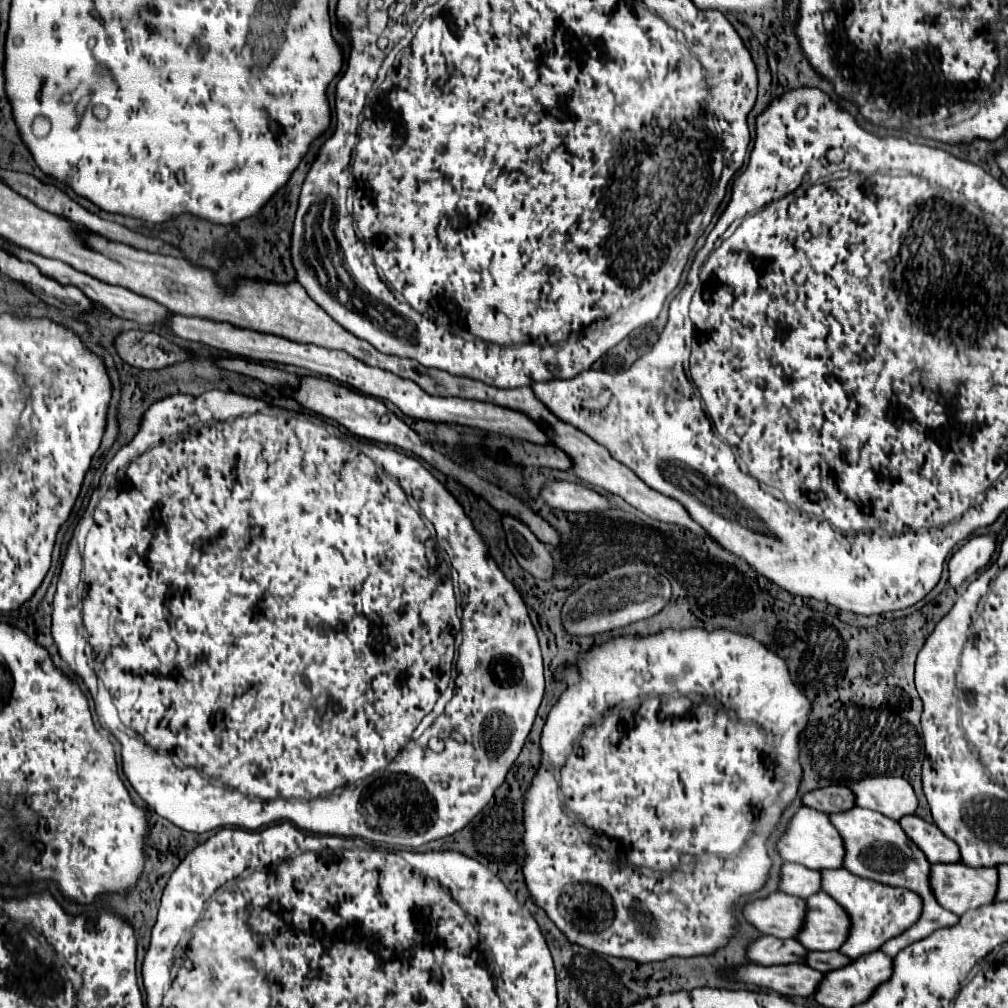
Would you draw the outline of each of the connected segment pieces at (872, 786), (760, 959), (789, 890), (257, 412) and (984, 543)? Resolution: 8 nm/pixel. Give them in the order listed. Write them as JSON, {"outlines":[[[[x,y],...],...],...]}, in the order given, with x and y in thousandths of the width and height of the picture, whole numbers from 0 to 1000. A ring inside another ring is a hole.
{"outlines":[[[[870,770],[858,772],[844,780],[848,784],[848,798],[874,806],[886,813],[894,813],[900,808],[908,808],[912,794],[906,780],[898,772]]],[[[755,929],[749,933],[741,946],[745,952],[757,958],[767,956],[797,956],[801,950],[801,940],[791,933],[773,933],[769,929]]],[[[779,857],[775,883],[785,889],[803,891],[805,887],[814,885],[814,865],[799,861],[795,857]]],[[[207,387],[207,389],[201,389],[199,393],[172,391],[172,393],[168,393],[168,395],[156,397],[156,399],[142,411],[142,415],[140,415],[140,419],[138,419],[138,429],[134,431],[134,435],[132,435],[126,442],[122,442],[122,444],[112,452],[112,456],[106,460],[106,474],[104,474],[104,468],[102,468],[102,472],[100,472],[98,488],[92,487],[92,490],[89,492],[84,509],[91,511],[94,505],[94,522],[88,526],[86,536],[84,536],[82,559],[74,533],[70,534],[68,542],[66,542],[66,548],[64,548],[64,554],[63,554],[63,560],[61,560],[57,589],[55,589],[55,593],[53,593],[51,629],[53,635],[55,635],[55,639],[57,639],[57,643],[59,643],[61,653],[63,653],[63,655],[68,659],[68,663],[84,677],[84,681],[93,693],[95,707],[98,714],[101,716],[102,722],[120,736],[120,740],[122,740],[122,746],[120,746],[120,750],[122,750],[122,766],[124,766],[124,770],[128,772],[130,780],[136,784],[136,788],[138,788],[158,810],[166,812],[166,813],[172,815],[174,819],[178,819],[178,821],[182,821],[182,823],[188,823],[188,825],[201,827],[201,825],[207,825],[207,823],[213,823],[213,821],[231,819],[242,821],[243,823],[255,823],[255,821],[265,819],[265,817],[269,817],[269,815],[287,813],[287,815],[291,815],[293,819],[297,819],[299,823],[305,823],[305,825],[311,825],[311,827],[330,827],[330,829],[344,829],[344,831],[362,831],[362,833],[368,833],[368,835],[380,835],[380,837],[388,837],[388,839],[416,841],[416,839],[420,839],[420,837],[424,837],[424,835],[428,835],[428,833],[441,831],[441,829],[445,829],[445,827],[449,827],[449,825],[461,821],[461,819],[483,800],[483,796],[487,794],[489,786],[497,780],[497,776],[501,774],[505,762],[509,760],[511,752],[515,750],[515,746],[517,746],[517,742],[519,742],[519,738],[521,738],[521,732],[523,732],[523,728],[525,728],[525,724],[527,724],[527,720],[529,720],[529,714],[531,714],[531,710],[533,710],[533,702],[535,702],[535,698],[537,698],[539,685],[541,685],[541,675],[539,675],[539,653],[537,645],[535,645],[535,637],[533,637],[531,623],[529,623],[529,619],[527,619],[527,615],[525,615],[525,609],[523,609],[523,603],[521,603],[521,597],[519,597],[519,593],[515,591],[515,587],[511,585],[511,581],[509,581],[509,579],[499,571],[499,567],[493,563],[491,556],[485,554],[483,544],[481,544],[477,532],[471,528],[471,524],[469,524],[467,516],[461,512],[457,500],[443,488],[443,484],[441,484],[426,466],[422,466],[422,464],[418,462],[416,456],[412,456],[412,454],[408,454],[408,452],[402,452],[402,450],[390,446],[390,444],[376,444],[374,440],[366,440],[366,448],[370,448],[370,450],[368,450],[368,452],[362,452],[362,448],[360,448],[360,444],[358,444],[358,438],[356,438],[354,435],[330,433],[330,429],[324,429],[324,423],[318,423],[318,421],[313,421],[313,419],[309,419],[309,417],[297,415],[297,413],[293,413],[291,409],[285,409],[285,407],[281,407],[281,405],[271,405],[271,403],[267,403],[267,401],[263,401],[263,399],[257,401],[257,405],[253,405],[253,397],[249,397],[249,395],[245,395],[245,393],[239,393],[239,391],[219,389],[219,387]],[[293,490],[295,490],[297,494],[301,492],[301,500],[305,502],[305,508],[309,510],[307,514],[309,514],[313,520],[316,520],[316,522],[309,522],[309,520],[303,520],[303,516],[295,516],[295,504],[291,502],[291,500],[293,500]],[[404,492],[408,492],[408,494],[416,500],[416,508],[418,508],[426,518],[430,518],[430,522],[432,522],[432,526],[434,526],[434,538],[436,538],[436,542],[445,550],[447,560],[449,560],[451,565],[455,567],[455,583],[457,583],[457,593],[459,593],[459,615],[457,615],[457,617],[459,617],[459,623],[457,623],[457,617],[455,617],[453,605],[451,605],[451,589],[449,589],[445,554],[443,554],[443,550],[434,542],[434,538],[428,536],[426,526],[422,524],[420,516],[416,514],[416,508],[404,498]],[[104,496],[106,496],[108,500],[116,500],[116,506],[114,506],[114,502],[104,504],[104,502],[102,502]],[[455,623],[457,623],[457,627],[459,627],[459,637],[457,637],[457,641],[455,641],[455,655],[453,655],[452,666],[452,656],[449,657],[449,649],[451,649],[449,633],[451,633],[451,629],[455,627]],[[86,627],[88,627],[88,639],[90,639],[92,645],[94,645],[92,663],[94,663],[96,671],[102,675],[102,678],[96,673],[91,662],[88,661],[88,653],[86,653]],[[450,673],[451,685],[449,685]],[[446,694],[447,698],[445,698],[443,716],[447,716],[447,720],[443,720],[443,724],[439,726],[439,734],[441,734],[441,744],[439,744],[439,748],[438,748],[438,746],[432,748],[430,744],[426,744],[426,740],[420,740],[422,734],[406,736],[406,734],[408,734],[408,728],[410,728],[410,734],[417,732],[421,724],[426,722],[430,715],[439,707]],[[447,722],[453,722],[453,726],[461,730],[461,736],[459,736],[459,738],[451,736],[451,734],[445,730],[445,724],[447,724]],[[374,806],[378,806],[378,813],[388,813],[388,815],[390,815],[390,823],[374,823]]],[[[969,532],[955,540],[941,556],[941,581],[953,581],[961,571],[981,560],[987,546],[987,536],[983,532]]]]}

